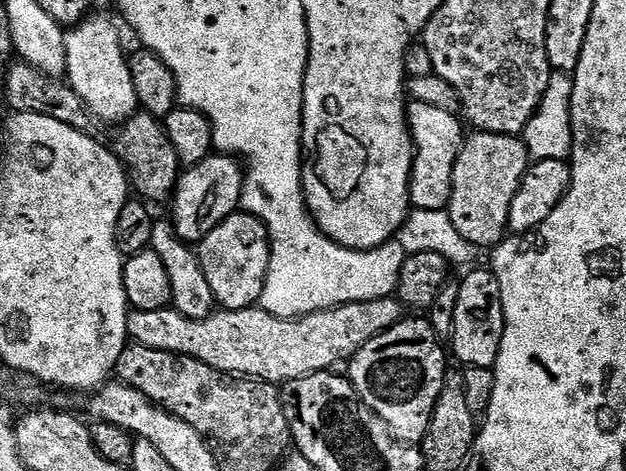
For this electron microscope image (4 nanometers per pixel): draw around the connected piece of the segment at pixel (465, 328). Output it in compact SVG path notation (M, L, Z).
M486 267L471 272L467 277L459 280L457 294L457 314L455 315L455 329L451 332L449 341L450 351L460 360L460 365L472 368L494 369L497 354L501 352L501 338L503 337L503 307L501 306L501 286L497 282L495 273Z

